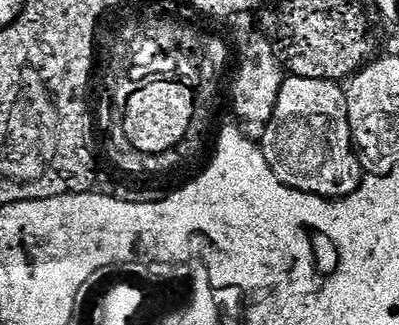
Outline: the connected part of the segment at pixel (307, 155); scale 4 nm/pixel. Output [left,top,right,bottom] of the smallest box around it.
[270,75,362,198]

